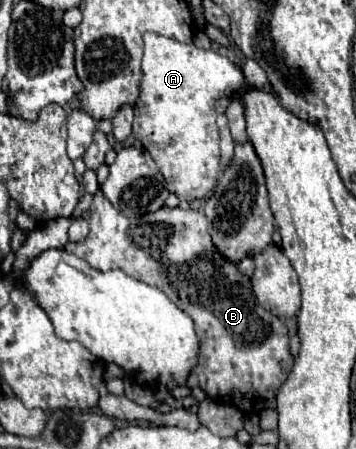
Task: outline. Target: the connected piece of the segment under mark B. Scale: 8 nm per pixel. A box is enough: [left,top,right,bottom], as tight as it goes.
[75,191,295,417]

